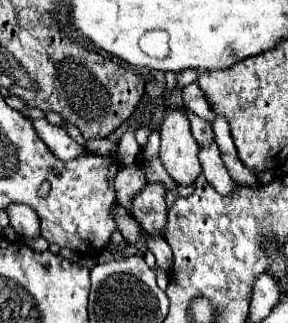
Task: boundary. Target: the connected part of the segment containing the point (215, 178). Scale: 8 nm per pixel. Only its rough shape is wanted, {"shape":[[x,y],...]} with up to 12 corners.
{"shape":[[217,144],[201,148],[203,176],[221,194],[239,184],[229,176]]}

